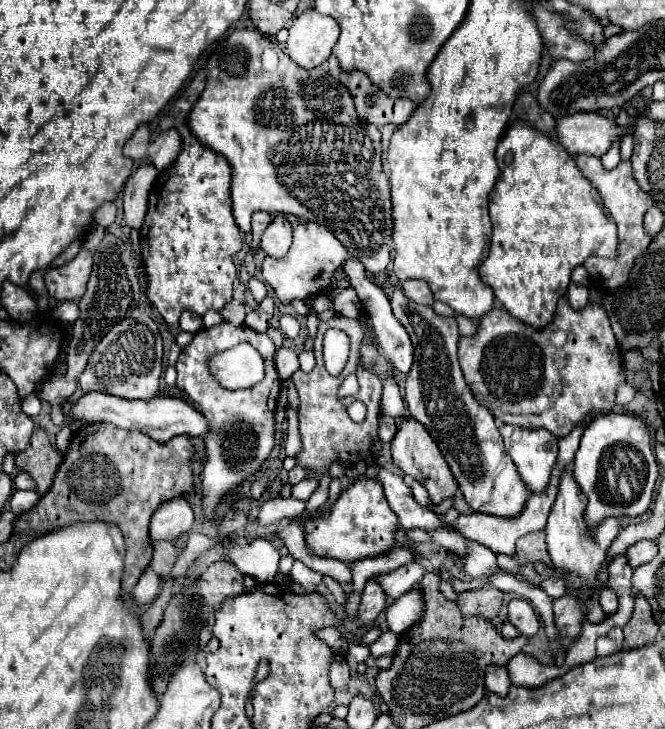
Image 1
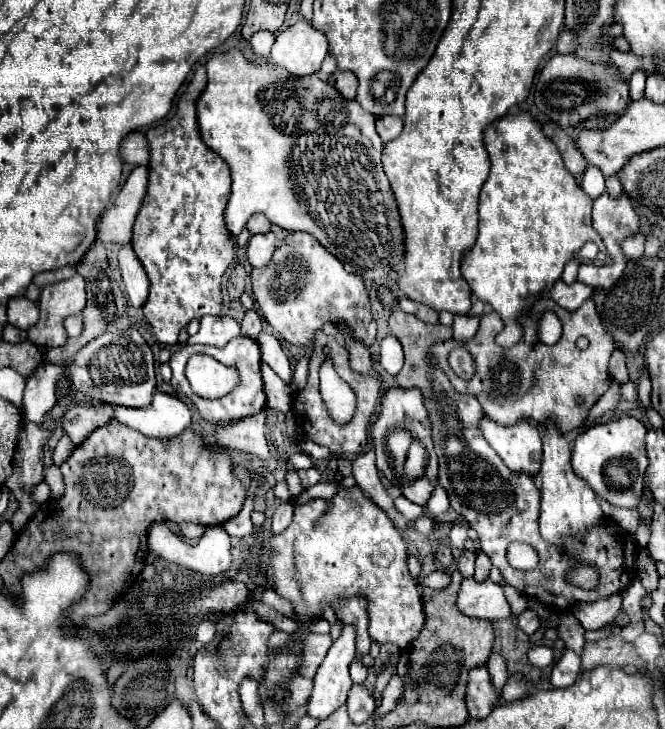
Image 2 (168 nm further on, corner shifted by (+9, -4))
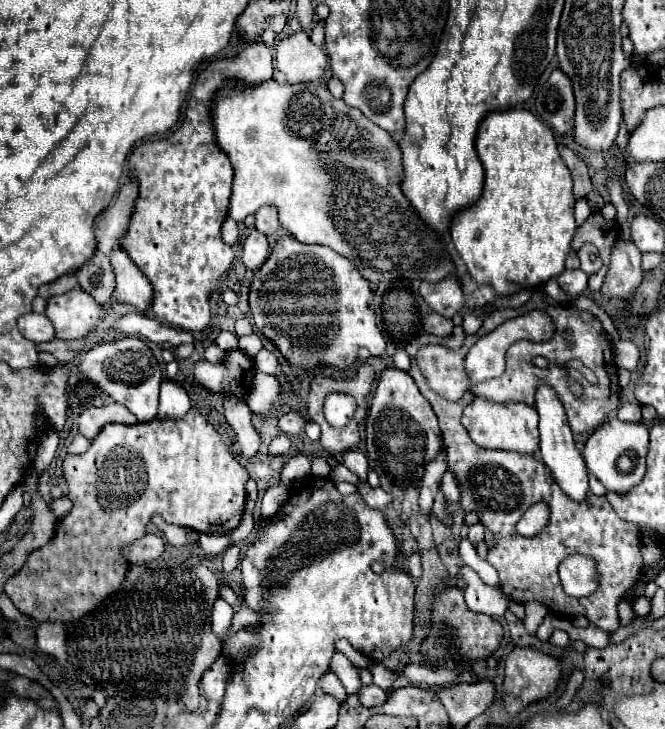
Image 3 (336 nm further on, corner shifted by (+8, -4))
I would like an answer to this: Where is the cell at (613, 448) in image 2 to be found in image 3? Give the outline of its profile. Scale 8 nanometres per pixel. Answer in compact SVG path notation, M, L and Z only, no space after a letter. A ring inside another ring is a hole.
M609 419L599 429L595 429L593 435L589 435L583 449L583 459L589 473L593 473L605 485L605 489L627 493L639 485L645 475L647 443L649 431L643 423L623 423L619 419Z

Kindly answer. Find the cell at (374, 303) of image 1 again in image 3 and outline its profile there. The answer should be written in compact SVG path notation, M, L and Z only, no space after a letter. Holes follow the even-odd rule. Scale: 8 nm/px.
M395 349L395 353L393 353L391 361L393 361L393 367L395 367L395 369L401 369L401 371L409 371L411 359L409 359L409 355L407 355L403 349Z

